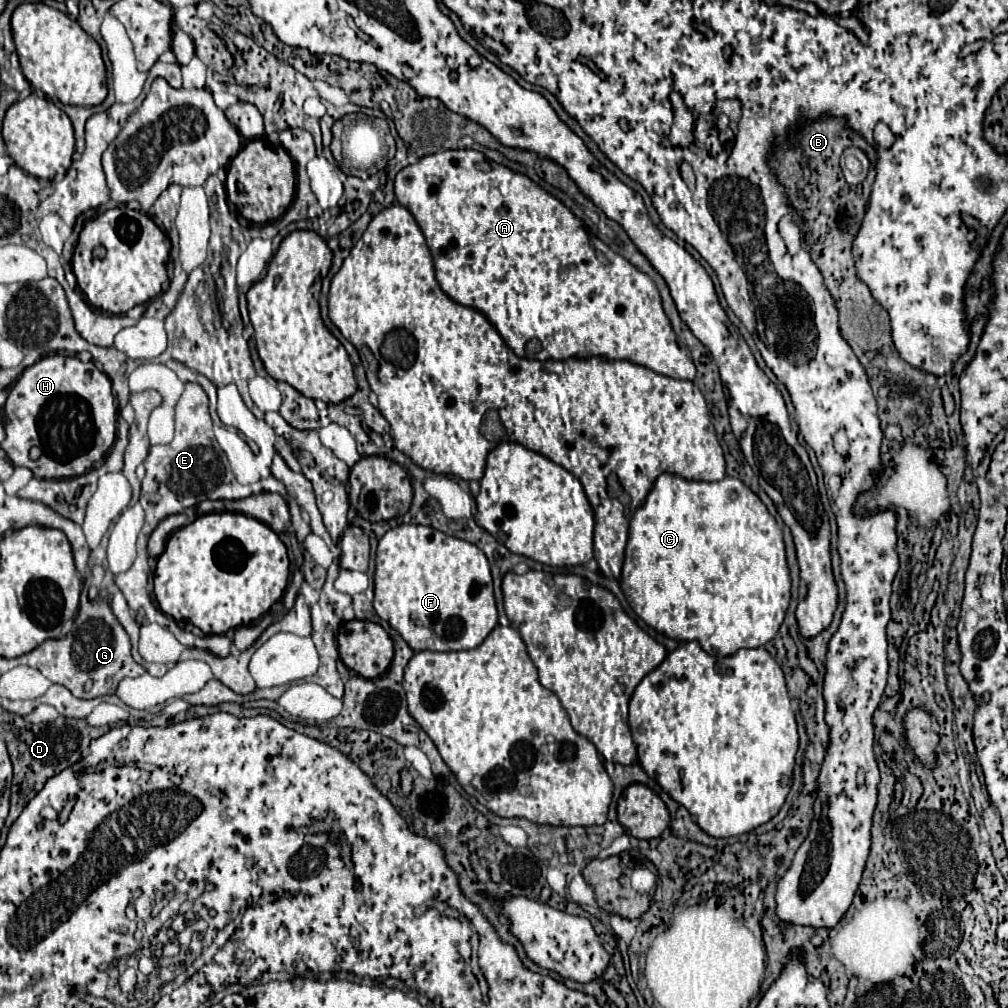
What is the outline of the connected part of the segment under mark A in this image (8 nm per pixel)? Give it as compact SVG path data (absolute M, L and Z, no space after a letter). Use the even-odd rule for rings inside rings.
M449 149L449 151L427 155L415 165L407 165L395 177L397 201L403 207L407 207L413 213L415 219L419 217L419 227L421 227L425 239L427 239L427 247L431 251L431 257L433 257L433 263L435 263L435 275L437 275L437 281L439 281L441 289L455 303L481 311L491 321L491 325L499 331L503 341L515 351L517 357L537 359L537 361L547 361L547 359L565 361L565 359L571 359L571 357L579 357L579 359L587 359L587 357L621 359L621 361L631 361L631 363L643 365L643 367L647 367L647 369L651 369L651 371L655 371L659 375L665 375L665 377L693 381L695 379L695 365L693 365L693 361L689 357L687 347L673 333L671 323L669 323L669 319L667 319L667 315L665 315L665 311L661 307L659 291L657 291L655 283L651 281L651 277L637 271L625 257L611 251L599 239L597 239L597 249L595 249L591 245L591 237L589 237L589 231L585 229L585 225L561 201L557 201L555 197L545 193L537 183L533 183L525 175L517 175L517 173L513 173L513 171L509 171L509 169L497 165L497 163L483 161L481 157L483 155L479 151Z

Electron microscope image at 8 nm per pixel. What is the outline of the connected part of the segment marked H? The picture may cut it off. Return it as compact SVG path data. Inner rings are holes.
M49 355L39 359L35 365L27 367L19 381L11 387L5 409L3 409L3 427L5 439L1 449L17 467L27 467L35 477L41 479L69 479L79 477L93 469L111 449L115 441L115 423L117 423L117 407L113 403L111 379L95 367L95 363L81 363L79 357L67 355ZM37 445L41 447L41 457L33 461L29 457L29 449Z

